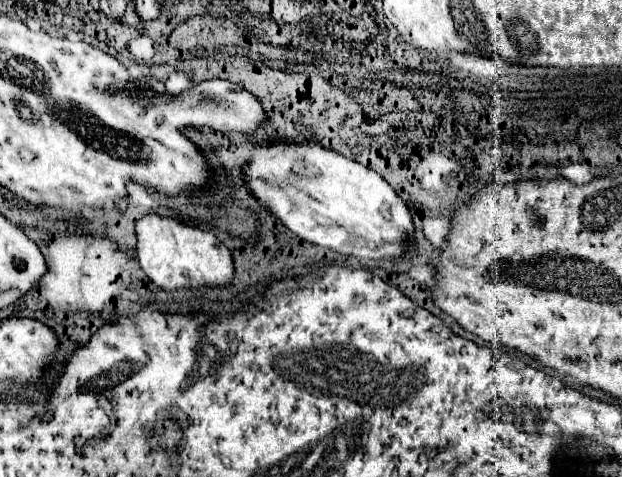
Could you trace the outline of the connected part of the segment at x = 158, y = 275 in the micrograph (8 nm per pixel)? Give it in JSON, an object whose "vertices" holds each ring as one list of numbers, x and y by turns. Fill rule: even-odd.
{"vertices":[[146,215,136,223,136,235,138,235,138,263,142,271,148,275,148,279,158,285,164,291,178,291,178,289,200,289,200,287,228,287,234,281,234,261,232,253,216,239,214,233,198,229,198,227,188,227,176,219,160,219,158,215]]}

